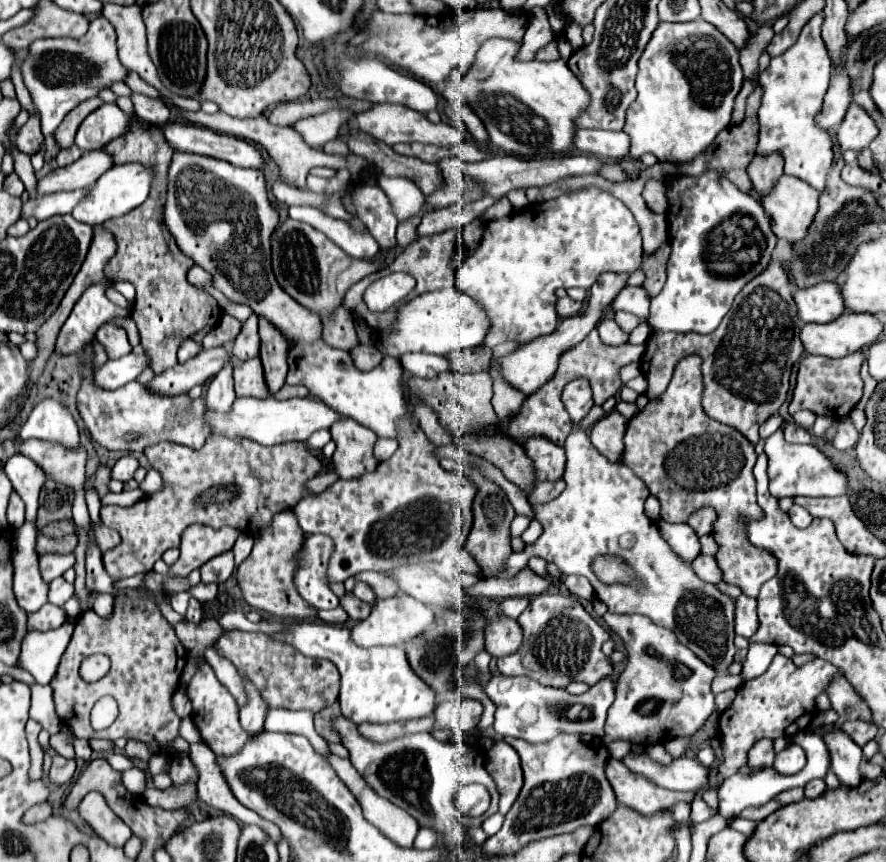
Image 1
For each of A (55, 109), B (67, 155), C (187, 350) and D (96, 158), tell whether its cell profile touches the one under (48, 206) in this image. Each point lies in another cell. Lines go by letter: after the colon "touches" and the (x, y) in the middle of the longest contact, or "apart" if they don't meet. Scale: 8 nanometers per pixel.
A: apart
B: apart
C: apart
D: touches (62, 190)

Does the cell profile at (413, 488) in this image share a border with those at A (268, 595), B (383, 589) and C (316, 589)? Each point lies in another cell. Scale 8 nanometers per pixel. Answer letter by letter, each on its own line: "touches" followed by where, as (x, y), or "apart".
A: touches (298, 522)
B: touches (371, 571)
C: touches (331, 553)

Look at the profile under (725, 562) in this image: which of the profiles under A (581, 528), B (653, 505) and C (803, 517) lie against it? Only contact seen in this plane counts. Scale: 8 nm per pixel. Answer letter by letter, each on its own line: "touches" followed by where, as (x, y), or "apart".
A: touches (637, 476)
B: touches (659, 504)
C: apart

